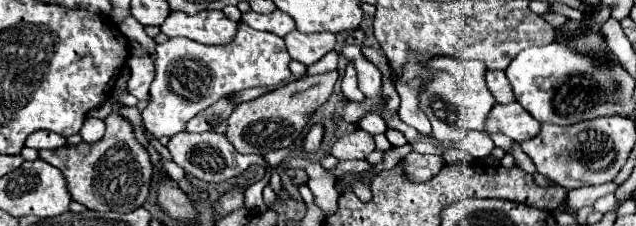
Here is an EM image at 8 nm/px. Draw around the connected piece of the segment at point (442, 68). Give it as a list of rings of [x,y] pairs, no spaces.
[[[434,57],[428,61],[428,77],[432,81],[426,85],[420,97],[420,107],[428,115],[432,123],[432,137],[438,141],[460,141],[466,131],[484,131],[488,133],[496,147],[510,151],[512,141],[501,133],[486,131],[486,119],[490,109],[494,107],[494,97],[484,81],[486,65],[482,61],[458,61],[446,57]]]

